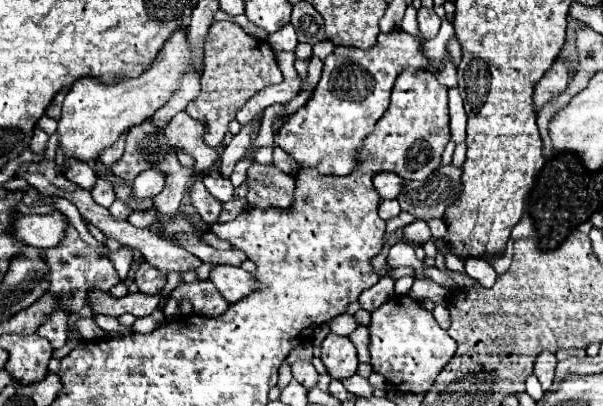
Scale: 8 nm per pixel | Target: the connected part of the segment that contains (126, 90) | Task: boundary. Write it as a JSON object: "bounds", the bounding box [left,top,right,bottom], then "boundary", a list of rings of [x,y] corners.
{"bounds":[58,30,194,162],"boundary":[[[176,30],[164,44],[160,58],[156,58],[150,72],[144,72],[136,80],[124,78],[108,84],[86,76],[74,82],[62,106],[62,118],[58,120],[58,136],[64,156],[78,158],[82,162],[98,160],[100,152],[106,146],[114,144],[114,140],[118,140],[122,132],[130,130],[136,124],[142,124],[148,116],[156,112],[156,108],[166,104],[170,96],[178,90],[180,76],[194,68],[194,60],[186,40],[188,30]]]}

